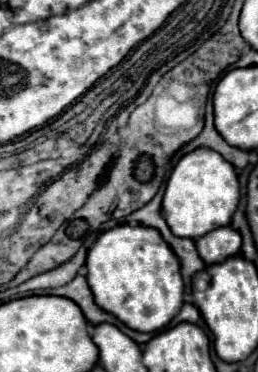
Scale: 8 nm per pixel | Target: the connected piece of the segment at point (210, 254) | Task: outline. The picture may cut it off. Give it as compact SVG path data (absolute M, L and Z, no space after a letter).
M221 226L199 238L195 246L205 264L215 264L231 258L231 254L239 254L241 236L231 226Z

